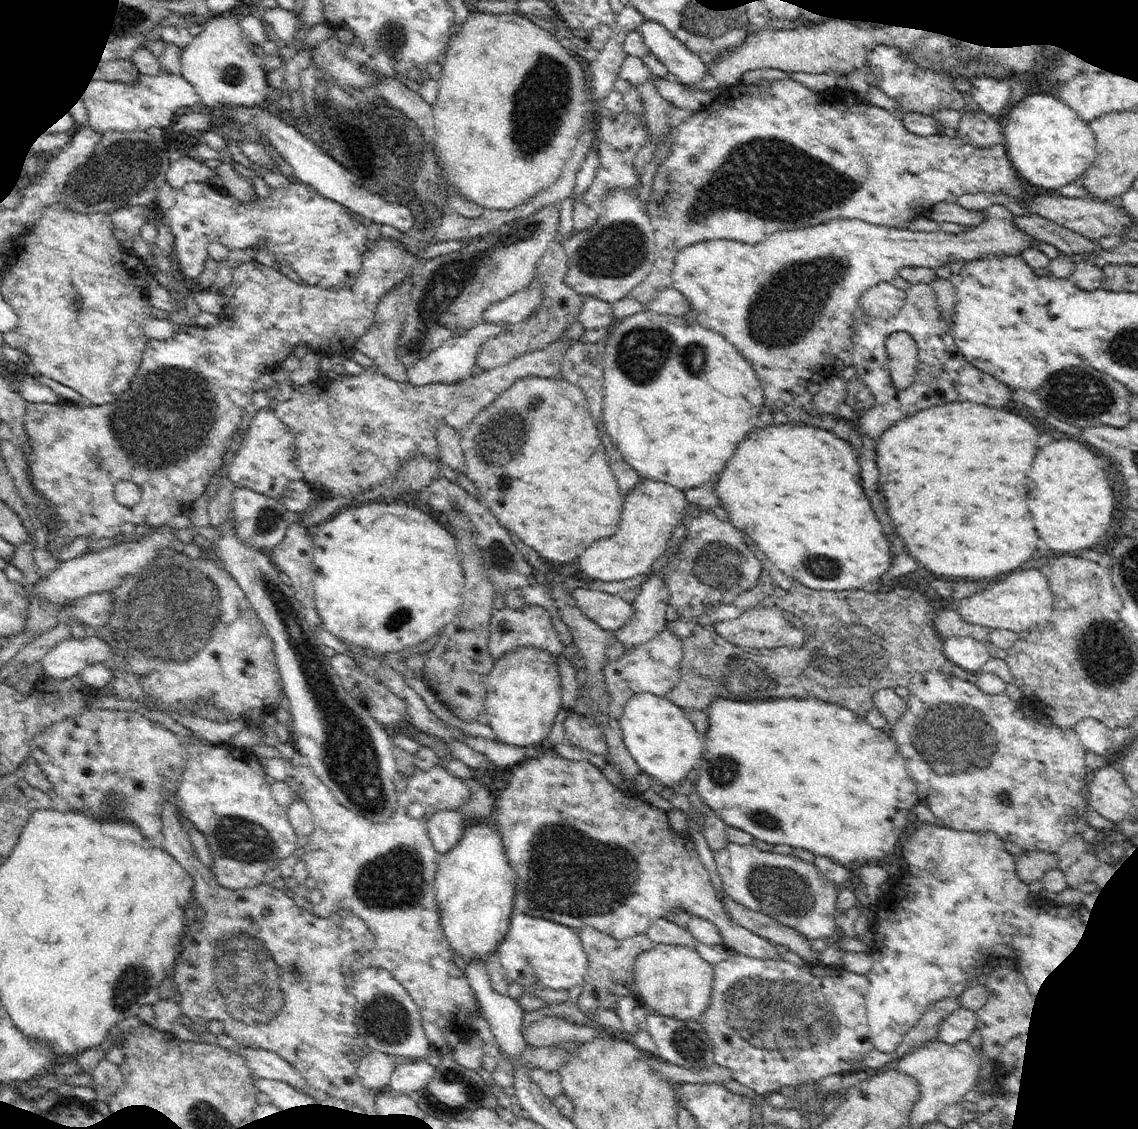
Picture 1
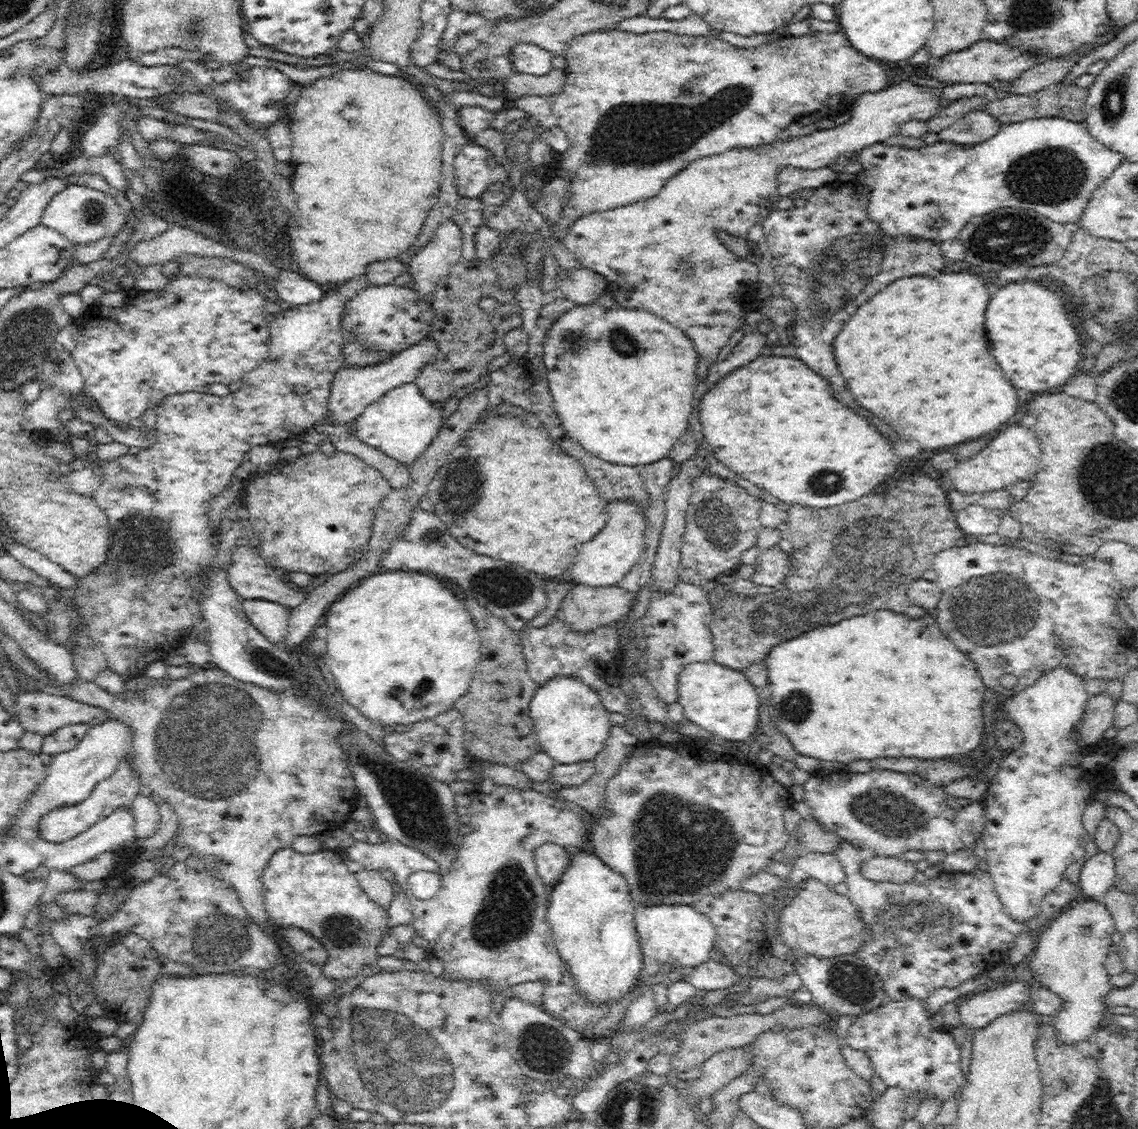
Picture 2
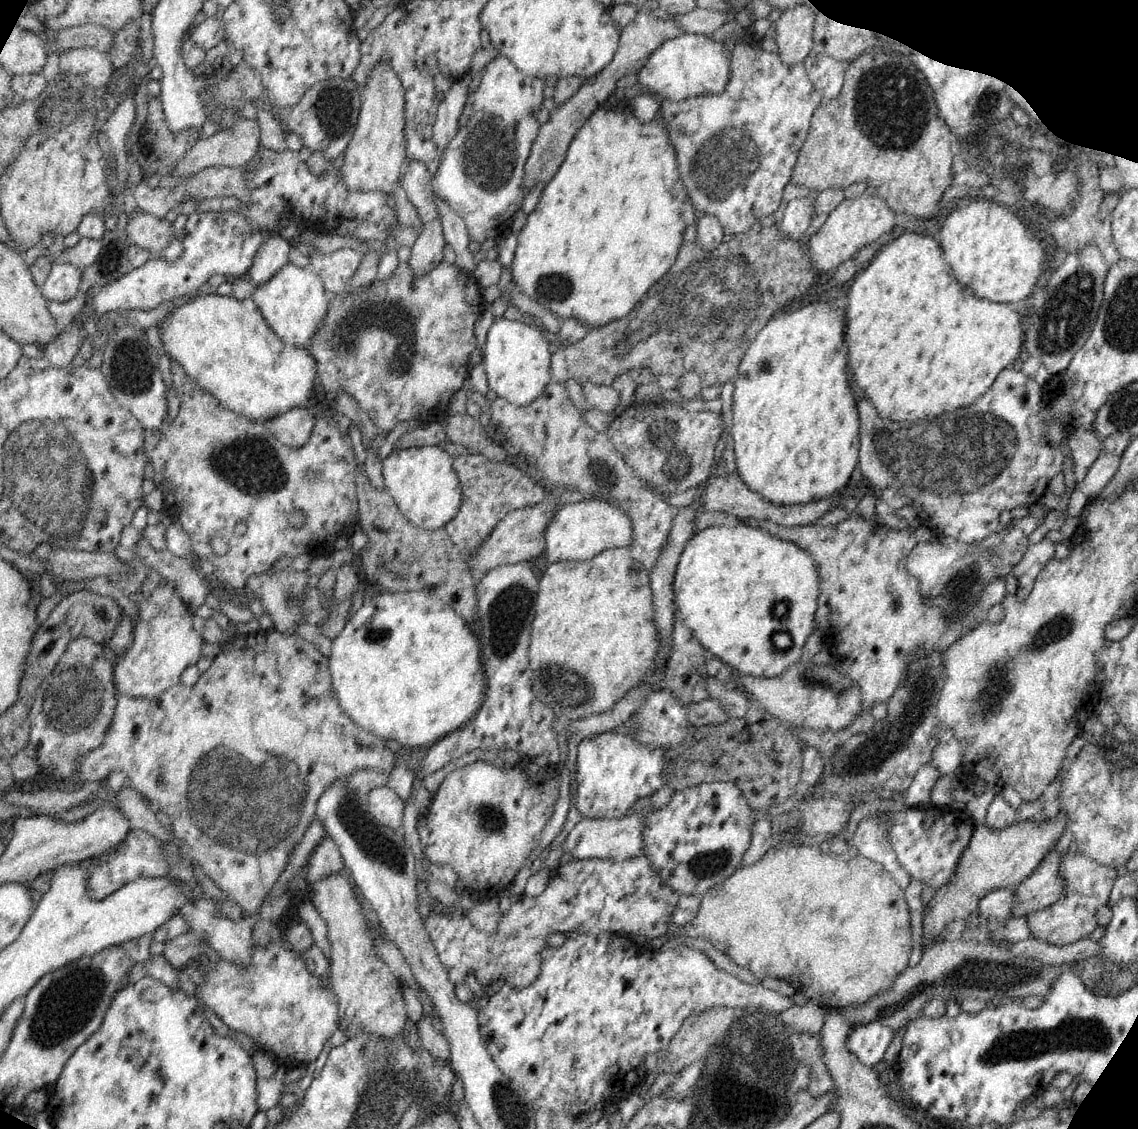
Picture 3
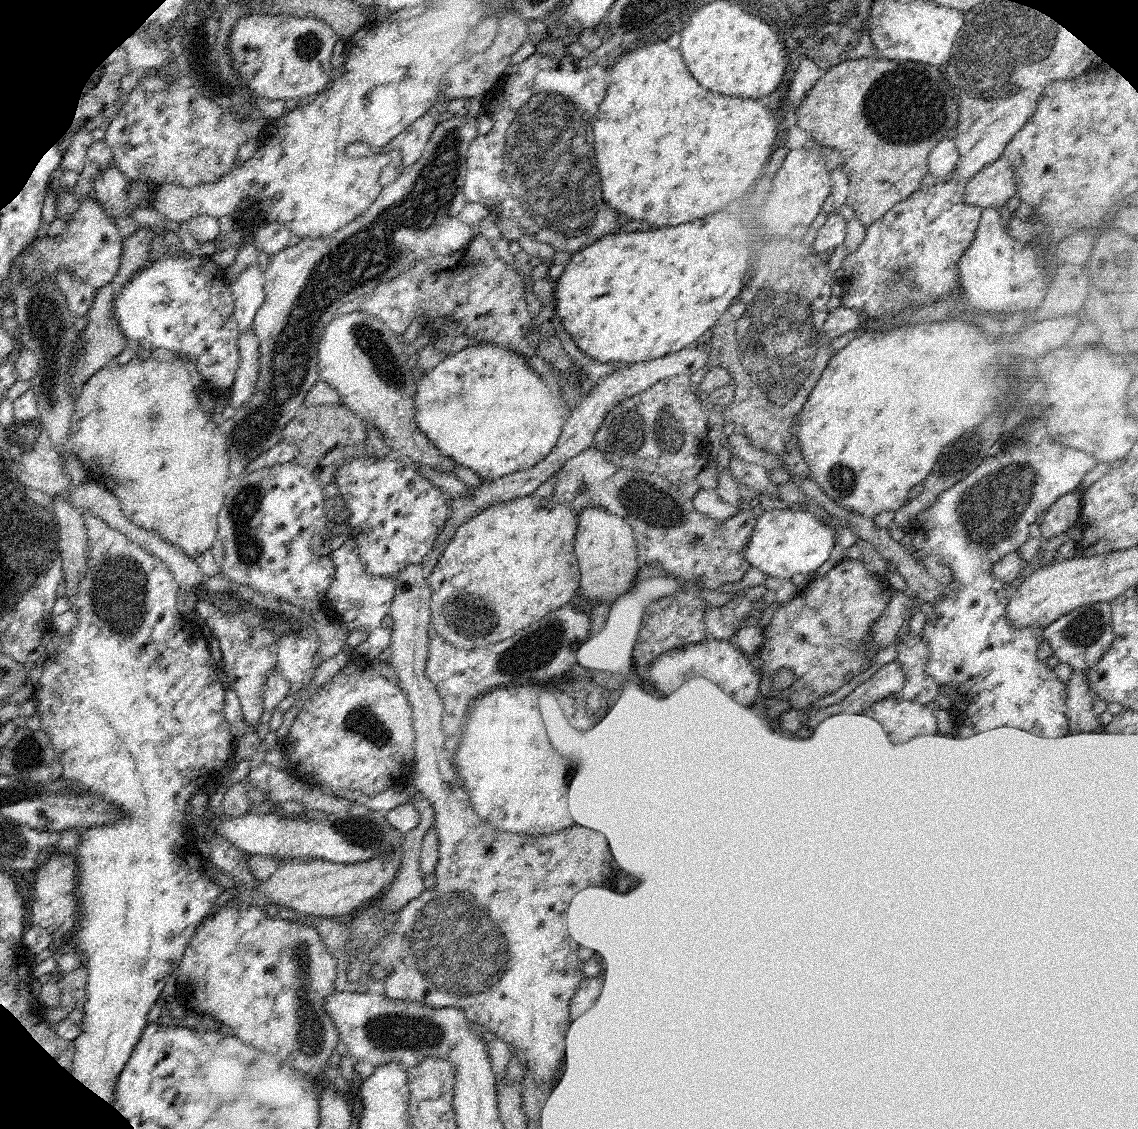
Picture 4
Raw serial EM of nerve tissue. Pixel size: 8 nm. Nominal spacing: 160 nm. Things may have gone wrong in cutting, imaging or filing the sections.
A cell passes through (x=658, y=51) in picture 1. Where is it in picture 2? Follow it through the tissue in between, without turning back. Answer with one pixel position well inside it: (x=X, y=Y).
(x=527, y=58)

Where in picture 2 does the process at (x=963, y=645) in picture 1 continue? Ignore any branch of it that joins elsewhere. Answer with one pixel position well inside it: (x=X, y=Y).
(x=977, y=521)

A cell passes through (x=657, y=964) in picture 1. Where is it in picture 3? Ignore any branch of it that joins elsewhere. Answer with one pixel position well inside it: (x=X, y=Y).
(x=374, y=155)

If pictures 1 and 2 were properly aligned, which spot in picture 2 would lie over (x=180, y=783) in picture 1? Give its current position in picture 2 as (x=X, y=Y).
(x=272, y=897)

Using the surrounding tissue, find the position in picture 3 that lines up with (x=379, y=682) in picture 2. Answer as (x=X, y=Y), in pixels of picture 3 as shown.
(x=376, y=679)

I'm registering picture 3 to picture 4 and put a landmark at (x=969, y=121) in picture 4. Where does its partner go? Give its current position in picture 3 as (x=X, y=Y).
(x=857, y=42)

